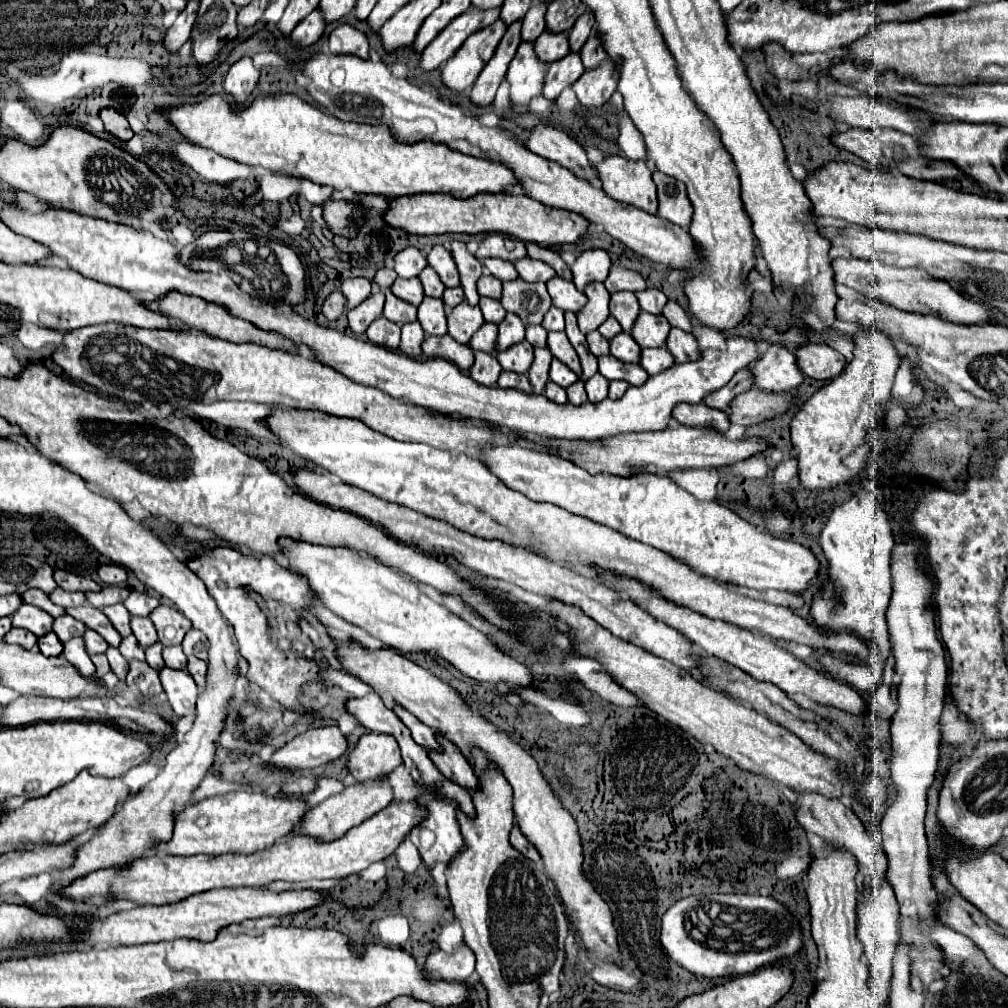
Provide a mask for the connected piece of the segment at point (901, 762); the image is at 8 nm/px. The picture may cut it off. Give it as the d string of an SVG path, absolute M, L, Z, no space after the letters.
M906 540L902 544L896 544L892 550L892 578L894 578L894 592L892 600L886 612L890 640L892 640L892 652L896 658L896 672L900 676L898 684L898 710L892 718L892 784L896 788L896 798L888 806L884 820L880 824L880 830L884 834L884 850L888 856L888 872L886 878L894 888L894 894L900 904L900 914L906 918L934 918L934 906L936 906L936 890L930 880L930 858L928 858L928 840L924 830L924 818L926 818L926 804L928 804L928 788L934 784L936 776L936 764L938 764L938 746L940 746L940 714L944 706L946 696L946 658L944 658L944 646L938 640L936 634L936 618L932 610L932 582L918 570L916 564L916 542Z

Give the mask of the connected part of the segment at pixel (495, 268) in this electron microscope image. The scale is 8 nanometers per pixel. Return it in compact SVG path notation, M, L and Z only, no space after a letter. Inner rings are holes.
M488 258L484 260L484 268L488 268L488 272L492 276L496 276L498 280L506 282L506 280L516 280L518 278L518 272L514 268L512 262L506 262L506 260L498 260L498 258Z

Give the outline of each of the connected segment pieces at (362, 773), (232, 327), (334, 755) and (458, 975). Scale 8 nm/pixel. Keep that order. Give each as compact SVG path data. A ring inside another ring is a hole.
M364 734L348 756L348 770L358 782L380 780L400 764L400 746L390 734Z
M176 290L164 294L158 300L144 300L144 306L148 306L148 310L158 310L158 314L166 314L170 322L178 324L178 326L188 326L194 330L202 330L210 336L218 336L224 338L228 342L256 342L256 344L264 344L276 350L284 350L284 352L294 352L298 348L296 342L292 342L290 338L286 338L284 334L278 334L274 330L262 330L258 326L254 326L252 322L246 322L238 316L228 314L228 308L224 306L216 306L216 302L208 302L204 298L198 296L188 296L188 294L178 294Z
M338 726L310 728L272 754L270 762L284 768L318 768L338 760L348 750L348 738Z
M460 946L454 954L446 954L442 950L432 950L424 964L424 974L430 980L446 980L446 982L466 982L474 972L474 954L468 946Z

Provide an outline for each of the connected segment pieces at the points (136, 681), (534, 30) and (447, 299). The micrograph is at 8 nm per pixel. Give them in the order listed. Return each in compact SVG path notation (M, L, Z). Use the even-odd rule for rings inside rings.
M130 662L130 672L126 676L126 684L128 686L136 686L142 696L146 698L156 698L164 692L162 682L160 682L160 672L152 666L148 666L148 662Z
M536 2L534 6L530 6L526 16L522 18L522 40L536 40L540 36L540 32L546 28L544 22L546 8L548 8L546 2Z
M458 286L458 288L446 288L442 300L444 300L444 304L446 304L448 308L454 308L454 306L458 306L460 302L464 302L464 292L462 292L460 286Z

